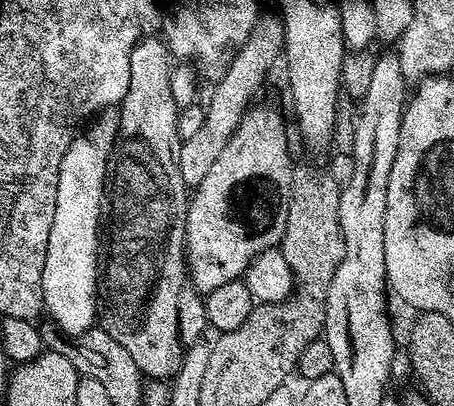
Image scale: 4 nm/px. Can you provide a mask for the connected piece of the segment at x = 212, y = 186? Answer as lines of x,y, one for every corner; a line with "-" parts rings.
252,107
247,110
243,121
237,127
237,131
229,139
229,143
225,143
225,151
221,151
221,155
217,155
217,160
213,163
212,169
205,174
205,179
201,179
201,183
194,190
193,196
190,198
187,206
187,243
185,246
185,261
189,266
189,275
195,279
193,281
194,288
209,294
217,287
221,287
221,283
229,283
230,281
240,280
246,274
251,264
257,257
270,249
276,248
282,242
285,235
285,223
289,219
289,201
291,199
291,178
293,176
293,164
291,165
291,149
287,146
287,125
283,122
283,117
275,109
258,109

